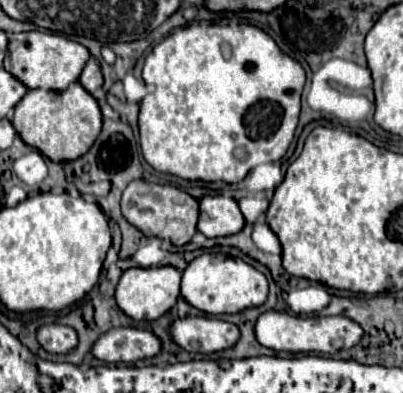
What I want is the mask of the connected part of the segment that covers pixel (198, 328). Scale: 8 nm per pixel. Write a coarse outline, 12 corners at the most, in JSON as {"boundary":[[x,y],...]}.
{"boundary":[[206,316],[176,318],[170,338],[202,354],[234,346],[240,330]]}

